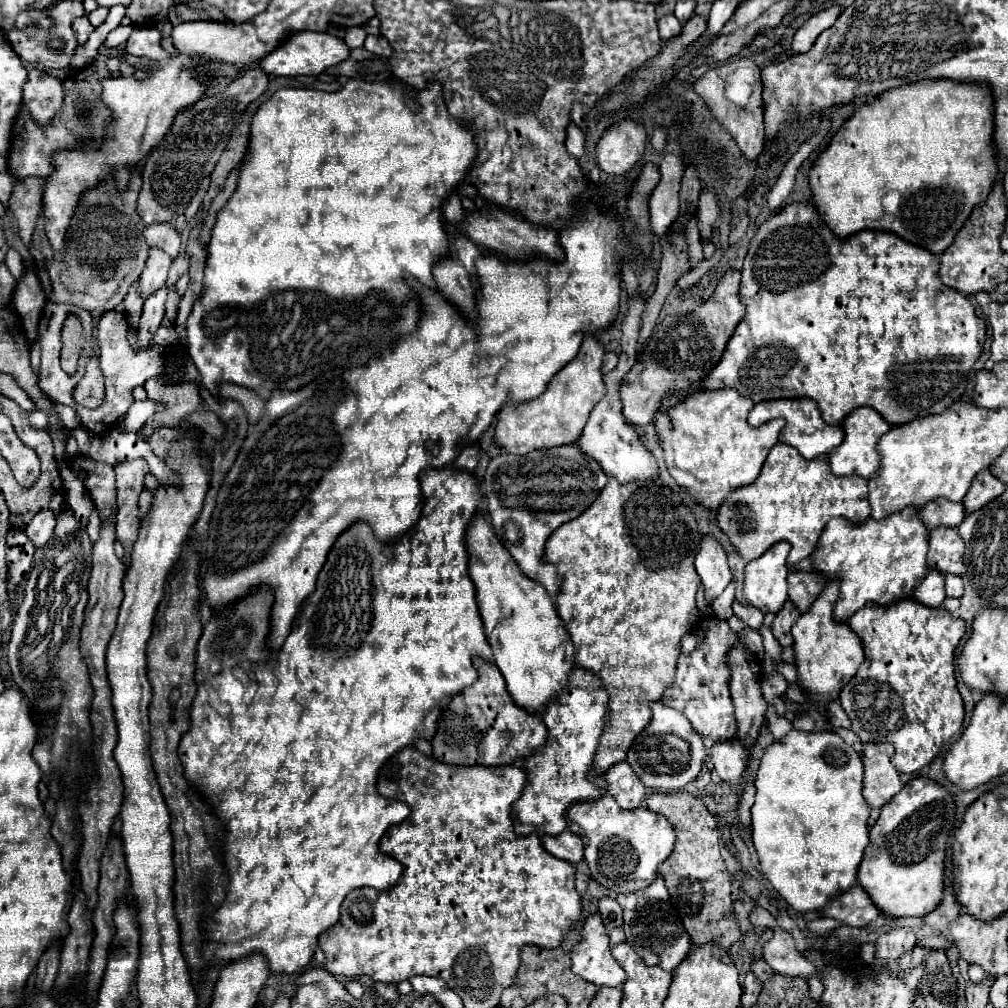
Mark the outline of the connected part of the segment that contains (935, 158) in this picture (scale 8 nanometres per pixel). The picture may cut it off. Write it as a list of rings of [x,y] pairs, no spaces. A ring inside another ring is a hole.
[[[928,80],[928,82],[916,82],[916,84],[906,84],[900,88],[892,88],[872,100],[868,100],[866,104],[862,104],[844,124],[842,128],[832,136],[832,140],[828,142],[828,146],[818,154],[818,158],[812,162],[810,168],[810,192],[812,192],[812,206],[814,210],[818,210],[818,214],[822,216],[822,220],[828,224],[828,228],[842,240],[848,238],[860,230],[886,230],[886,232],[894,232],[900,238],[906,238],[906,242],[914,242],[934,254],[944,252],[954,236],[958,234],[958,230],[962,228],[964,220],[970,216],[972,208],[980,202],[984,202],[984,198],[990,194],[992,184],[996,180],[998,168],[994,162],[994,148],[990,144],[992,138],[992,128],[994,128],[994,110],[992,110],[992,94],[990,88],[986,84],[964,84],[964,82],[950,82],[950,80]],[[896,190],[902,194],[902,204],[900,204],[900,212],[896,214],[886,214],[882,200],[884,196]]]

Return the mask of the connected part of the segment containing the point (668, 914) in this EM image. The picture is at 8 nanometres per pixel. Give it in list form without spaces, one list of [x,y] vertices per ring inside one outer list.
[[[658,874],[656,880],[644,890],[618,894],[618,904],[624,910],[624,932],[626,942],[634,948],[634,952],[650,966],[660,966],[666,972],[672,972],[690,950],[690,936],[682,924],[682,918],[670,904],[670,894],[664,878]]]

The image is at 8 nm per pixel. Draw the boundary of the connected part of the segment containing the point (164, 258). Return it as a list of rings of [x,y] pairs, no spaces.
[[[150,248],[150,256],[146,262],[146,268],[140,276],[140,292],[142,296],[150,296],[154,290],[158,290],[158,286],[162,286],[168,278],[168,268],[172,264],[172,258],[160,250],[160,248]]]

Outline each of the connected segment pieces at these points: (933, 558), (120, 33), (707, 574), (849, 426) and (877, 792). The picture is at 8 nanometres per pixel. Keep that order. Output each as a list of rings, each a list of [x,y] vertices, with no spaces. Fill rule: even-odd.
[[[938,526],[930,530],[930,550],[928,550],[928,566],[938,572],[964,574],[964,542],[958,536],[956,528]]]
[[[118,26],[118,28],[114,28],[114,30],[106,36],[106,40],[102,42],[102,48],[108,48],[108,50],[118,48],[120,44],[124,44],[124,42],[128,40],[130,32],[132,32],[132,26]]]
[[[712,536],[702,538],[702,546],[696,554],[696,572],[702,580],[708,600],[716,600],[732,578],[726,562],[726,552],[722,544]]]
[[[858,408],[854,410],[854,414],[846,416],[842,422],[842,430],[846,432],[846,438],[840,446],[836,446],[834,450],[830,450],[828,458],[830,458],[830,468],[836,476],[862,476],[862,478],[870,478],[872,474],[878,472],[880,466],[880,452],[876,450],[878,438],[890,428],[890,424],[874,410],[870,408]]]
[[[888,742],[864,744],[864,798],[872,806],[872,816],[868,820],[870,826],[878,820],[880,808],[902,790],[898,770],[890,762],[892,756],[894,746]]]

